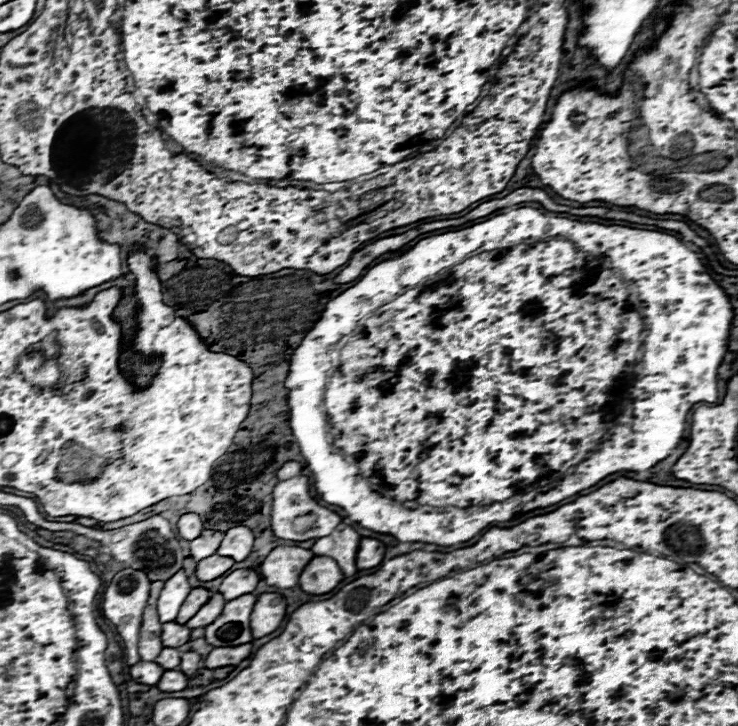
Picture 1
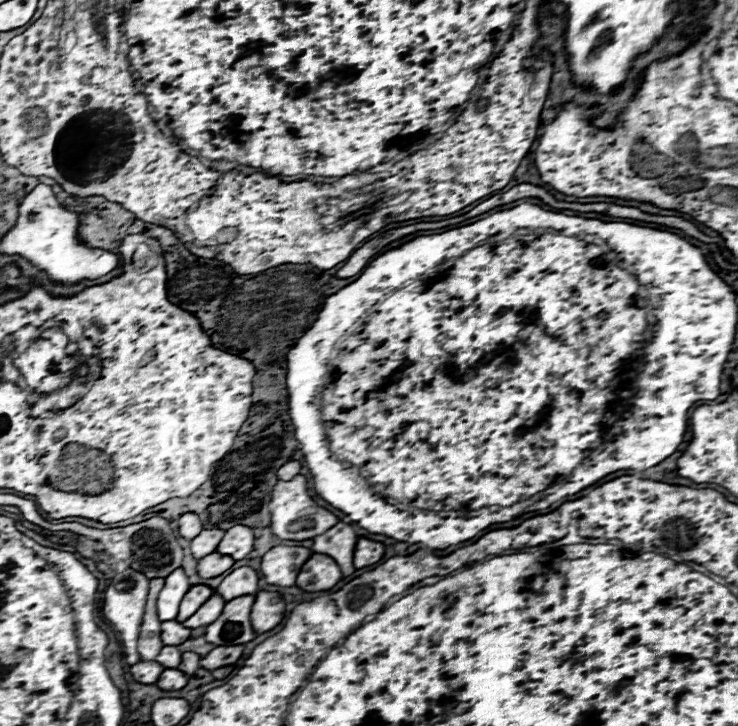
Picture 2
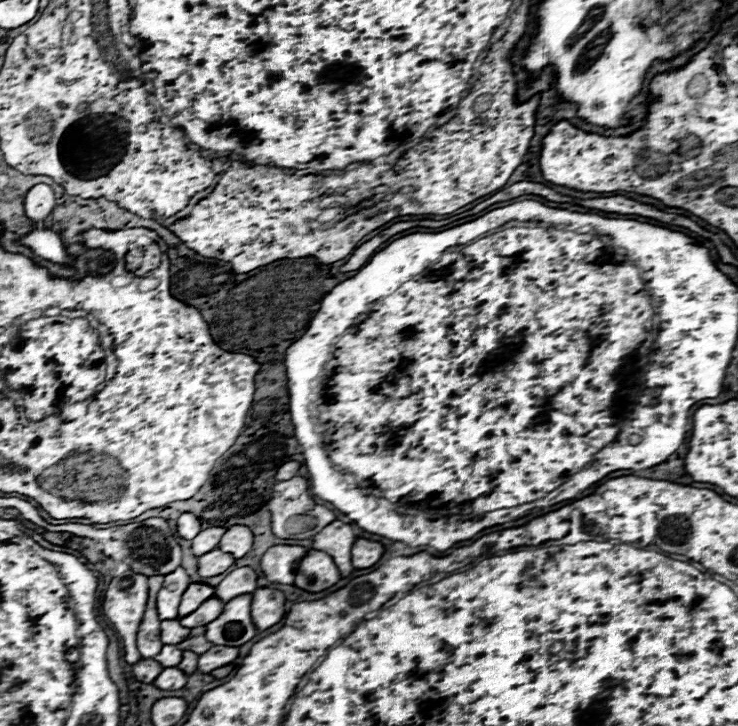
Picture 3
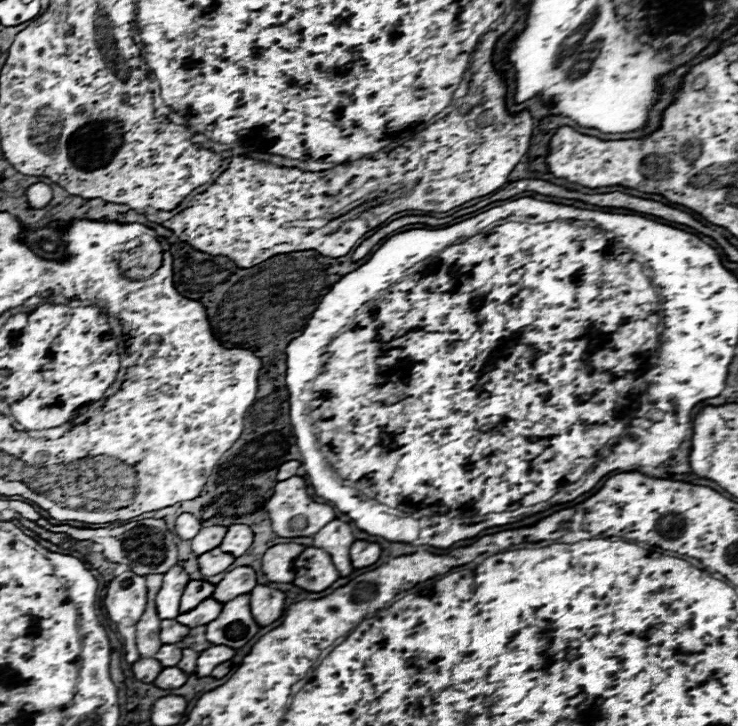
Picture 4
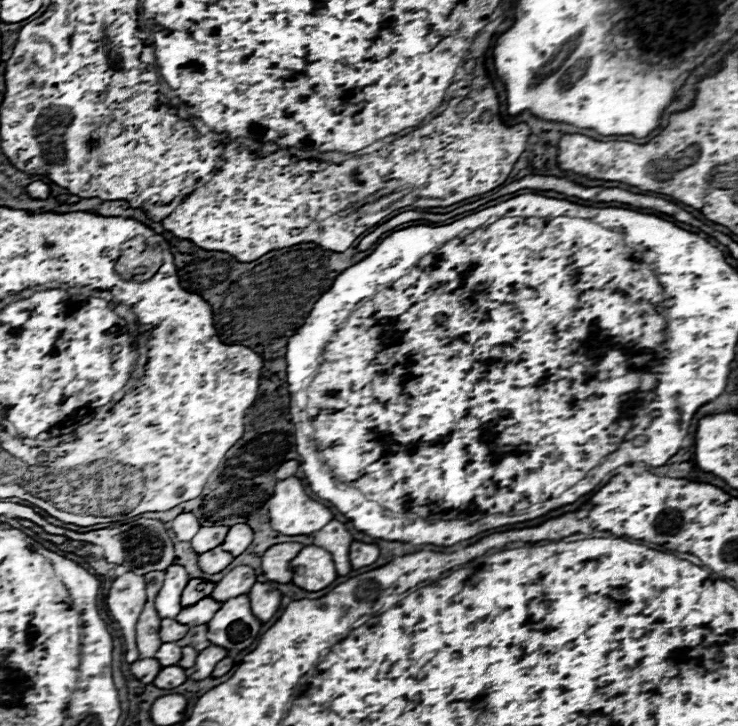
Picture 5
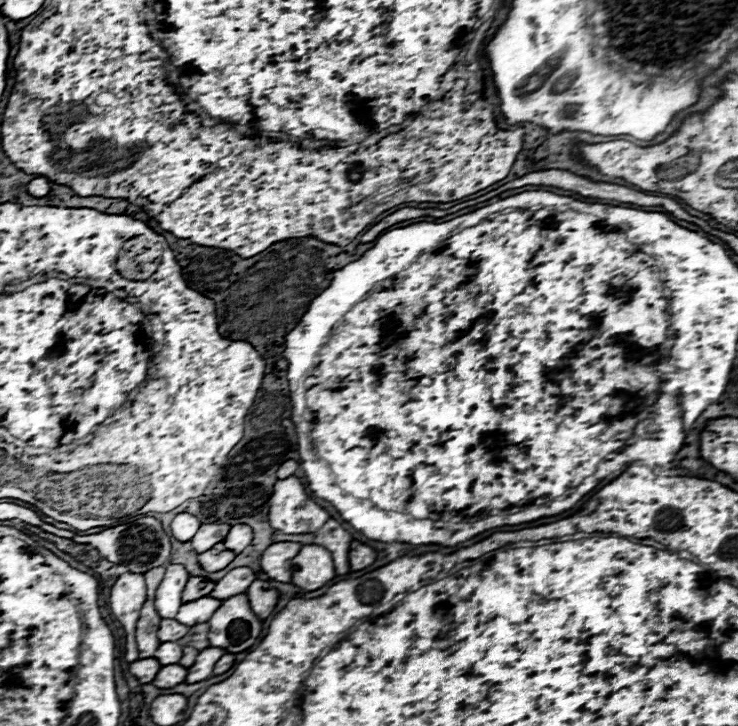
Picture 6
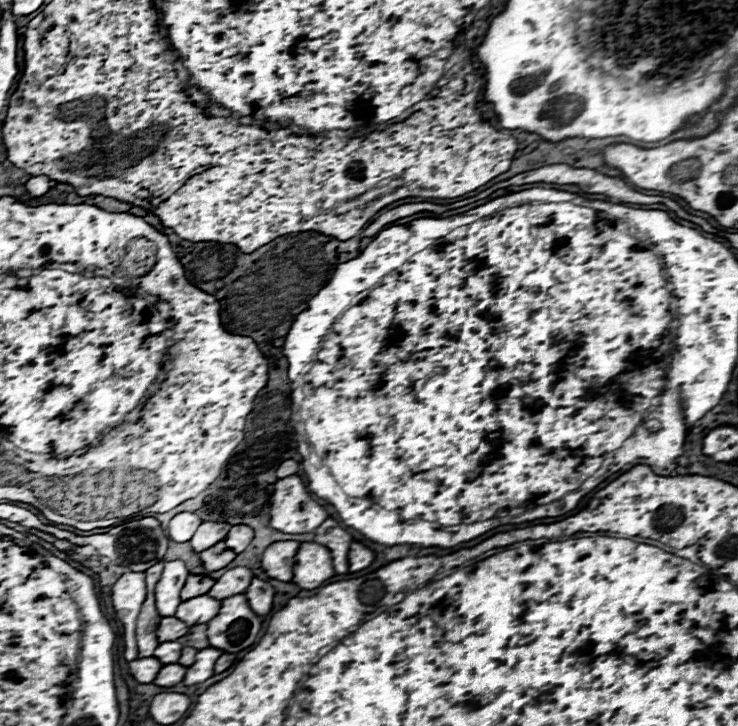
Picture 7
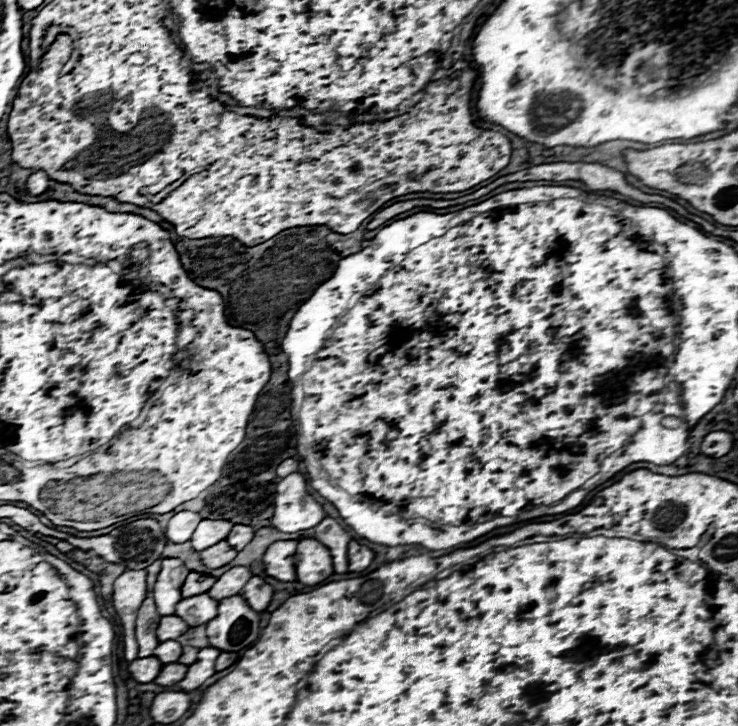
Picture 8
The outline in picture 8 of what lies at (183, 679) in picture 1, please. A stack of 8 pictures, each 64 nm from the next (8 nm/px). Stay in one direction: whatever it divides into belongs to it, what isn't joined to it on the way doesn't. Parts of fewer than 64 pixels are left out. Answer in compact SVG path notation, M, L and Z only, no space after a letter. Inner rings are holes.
M172 662L172 664L164 664L162 666L162 672L156 676L156 684L160 686L172 686L176 682L180 682L184 676L186 676L186 666L184 664L178 664L178 662Z

